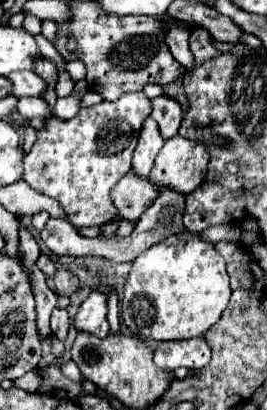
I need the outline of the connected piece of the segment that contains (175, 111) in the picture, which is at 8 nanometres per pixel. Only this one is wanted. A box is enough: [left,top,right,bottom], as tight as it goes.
[150,97,182,139]

